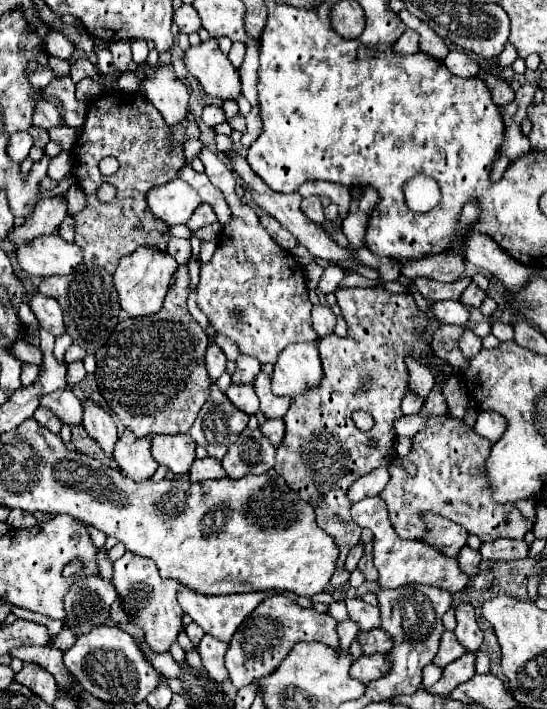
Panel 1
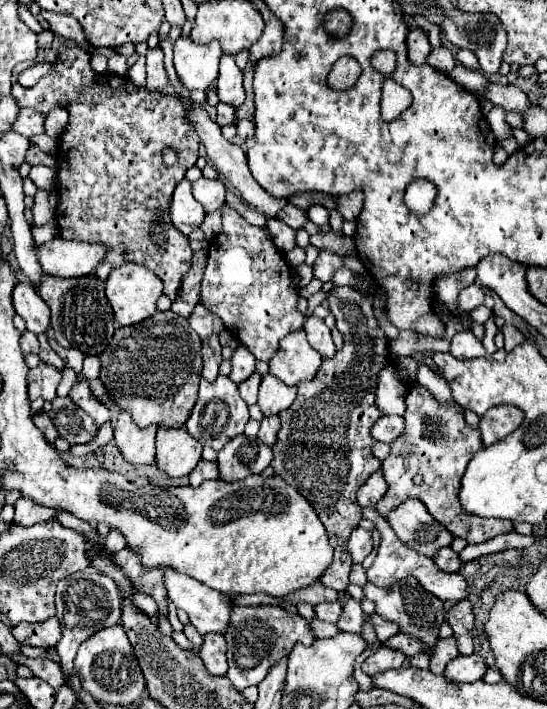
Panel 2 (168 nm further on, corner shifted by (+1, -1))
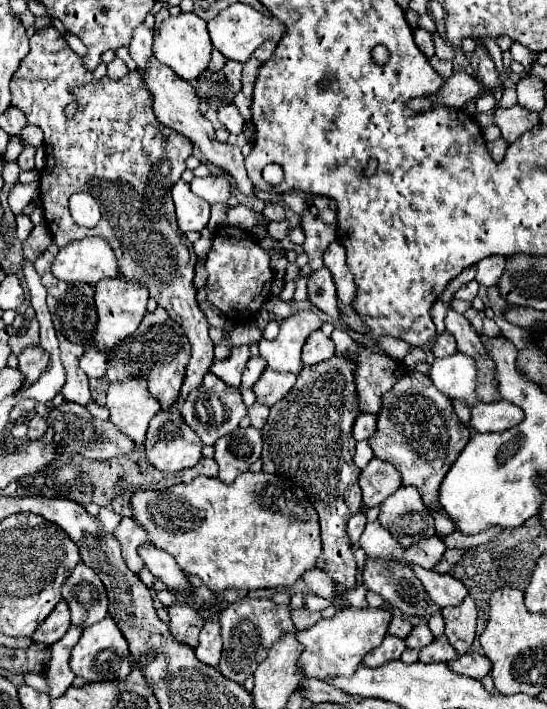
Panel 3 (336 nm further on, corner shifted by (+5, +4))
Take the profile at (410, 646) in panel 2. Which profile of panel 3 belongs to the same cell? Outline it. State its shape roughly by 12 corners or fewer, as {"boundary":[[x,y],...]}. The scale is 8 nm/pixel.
{"boundary":[[427,624],[415,626],[405,640],[407,648],[421,648],[433,640]]}

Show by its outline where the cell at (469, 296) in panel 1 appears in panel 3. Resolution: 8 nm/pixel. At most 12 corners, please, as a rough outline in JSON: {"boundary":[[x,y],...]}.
{"boundary":[[479,282],[465,284],[459,288],[453,298],[461,298],[465,302],[477,296]]}

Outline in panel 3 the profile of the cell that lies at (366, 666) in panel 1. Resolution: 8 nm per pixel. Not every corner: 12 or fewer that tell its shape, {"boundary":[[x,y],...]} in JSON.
{"boundary":[[387,634],[381,646],[363,658],[365,666],[377,668],[399,660],[407,646]]}

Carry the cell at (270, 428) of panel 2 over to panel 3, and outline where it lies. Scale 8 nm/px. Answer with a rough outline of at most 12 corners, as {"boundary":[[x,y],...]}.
{"boundary":[[255,402],[247,408],[251,426],[263,428],[269,408]]}

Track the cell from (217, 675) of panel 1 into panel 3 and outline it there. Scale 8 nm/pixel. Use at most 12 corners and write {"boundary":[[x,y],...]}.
{"boundary":[[205,622],[195,654],[209,666],[221,658],[221,626]]}

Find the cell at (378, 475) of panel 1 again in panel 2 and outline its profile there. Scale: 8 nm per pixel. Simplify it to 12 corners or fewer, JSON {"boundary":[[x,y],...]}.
{"boundary":[[375,471],[357,491],[361,507],[375,507],[387,493],[387,481]]}

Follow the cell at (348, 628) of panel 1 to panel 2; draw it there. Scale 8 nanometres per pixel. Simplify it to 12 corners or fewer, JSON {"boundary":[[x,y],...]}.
{"boundary":[[313,619],[315,635],[333,637],[341,633],[337,625]]}

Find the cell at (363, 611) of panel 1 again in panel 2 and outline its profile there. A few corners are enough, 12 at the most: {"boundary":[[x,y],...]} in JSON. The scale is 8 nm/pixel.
{"boundary":[[377,613],[369,615],[379,641],[399,633],[397,625],[385,623]]}

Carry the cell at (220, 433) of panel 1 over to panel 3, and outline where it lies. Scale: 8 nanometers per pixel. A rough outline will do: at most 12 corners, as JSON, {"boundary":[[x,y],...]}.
{"boundary":[[213,374],[179,406],[189,428],[215,444],[247,414],[237,388]]}

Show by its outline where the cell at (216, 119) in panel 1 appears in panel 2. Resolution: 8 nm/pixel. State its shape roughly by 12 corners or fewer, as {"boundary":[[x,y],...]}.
{"boundary":[[217,105],[215,123],[235,123],[235,107]]}

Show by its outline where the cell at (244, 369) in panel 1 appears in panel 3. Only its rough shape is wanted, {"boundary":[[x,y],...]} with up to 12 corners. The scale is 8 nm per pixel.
{"boundary":[[233,346],[229,358],[209,368],[227,386],[239,386],[249,346]]}

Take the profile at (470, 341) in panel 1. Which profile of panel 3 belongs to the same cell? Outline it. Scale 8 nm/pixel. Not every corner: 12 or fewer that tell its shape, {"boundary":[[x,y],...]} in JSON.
{"boundary":[[441,332],[433,344],[433,356],[445,358],[457,352],[455,336]]}

